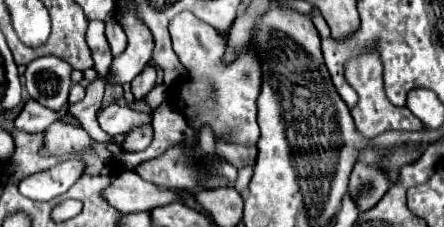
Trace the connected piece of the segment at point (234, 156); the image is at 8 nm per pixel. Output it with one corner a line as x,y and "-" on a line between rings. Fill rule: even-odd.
223,136
215,138
215,150
221,158
225,158
235,168
253,166
257,160
257,148
255,146
241,146
241,144
229,144
223,140

